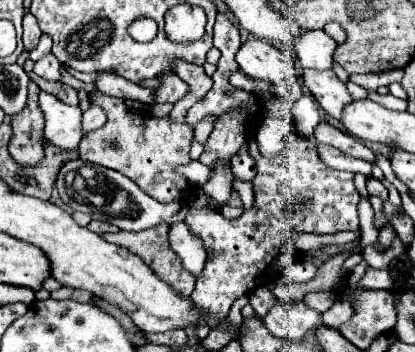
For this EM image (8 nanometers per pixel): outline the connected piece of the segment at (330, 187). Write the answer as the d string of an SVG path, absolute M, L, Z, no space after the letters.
M295 141L295 147L285 147L273 159L263 157L259 149L251 155L257 161L257 175L253 177L255 203L249 211L227 221L217 210L190 208L185 218L207 245L209 259L191 299L209 313L211 321L227 317L235 299L253 293L261 285L271 285L299 259L299 251L291 243L295 235L325 235L359 227L357 203L361 197L353 183L355 173L327 167L317 155L317 141Z

